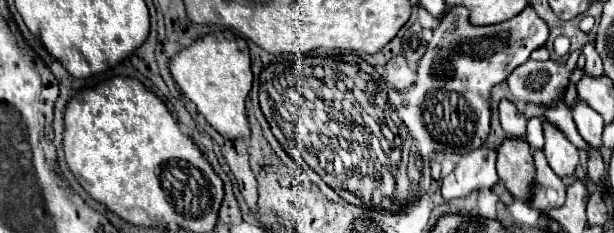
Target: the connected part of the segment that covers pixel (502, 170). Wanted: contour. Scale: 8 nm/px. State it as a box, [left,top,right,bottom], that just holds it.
[498,139,536,203]

